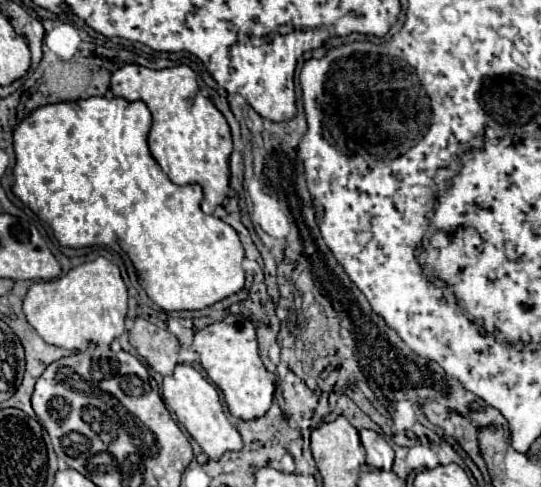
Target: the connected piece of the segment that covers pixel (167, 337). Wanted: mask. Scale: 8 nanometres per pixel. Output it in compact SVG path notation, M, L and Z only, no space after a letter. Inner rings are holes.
M136 317L132 329L128 331L130 345L138 351L138 355L160 375L172 375L178 365L180 343L172 333L152 325L150 321Z

